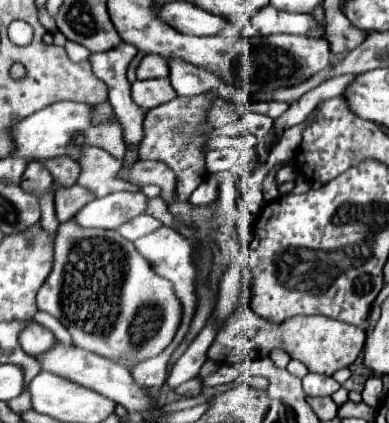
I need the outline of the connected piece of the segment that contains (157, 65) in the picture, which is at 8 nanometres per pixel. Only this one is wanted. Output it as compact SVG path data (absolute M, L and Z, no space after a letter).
M146 54L136 68L138 80L148 80L148 78L164 78L168 76L168 62L156 54Z

